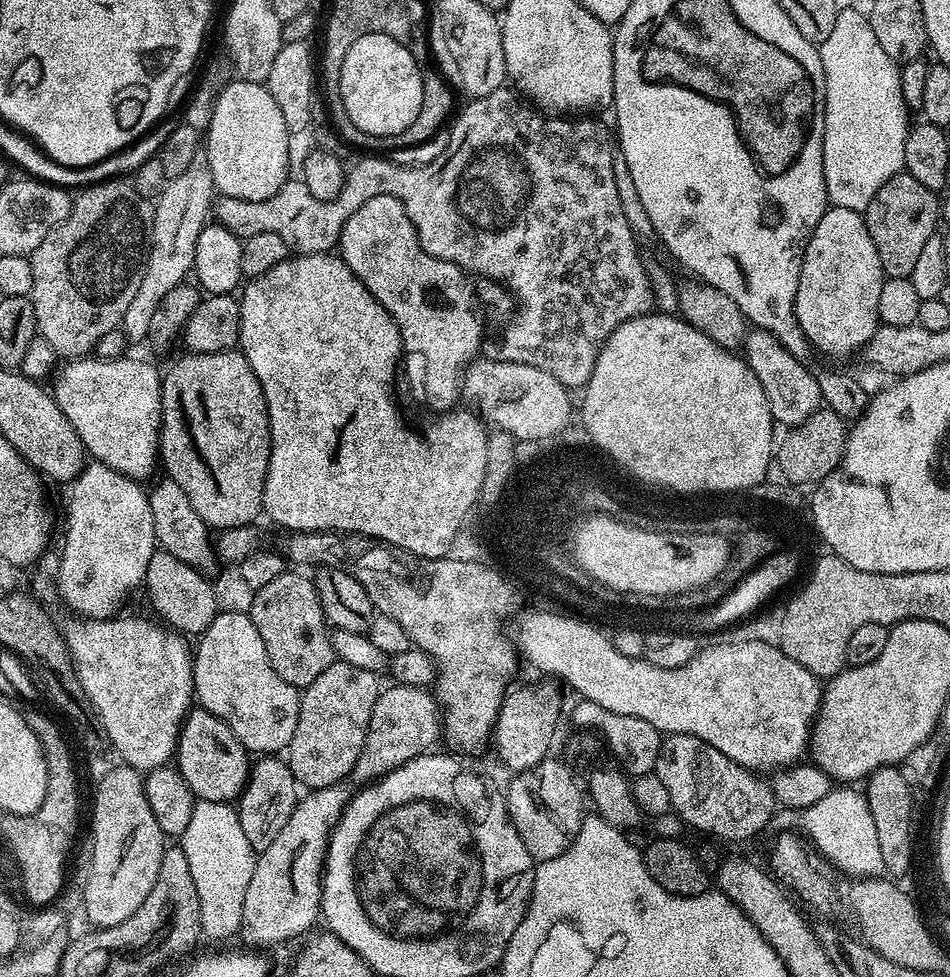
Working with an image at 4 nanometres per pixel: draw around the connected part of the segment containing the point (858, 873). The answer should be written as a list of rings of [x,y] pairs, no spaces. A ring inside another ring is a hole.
[[[836,786],[826,798],[814,802],[814,806],[806,810],[812,823],[806,836],[829,865],[849,872],[849,877],[876,878],[884,872],[882,853],[878,850],[878,830],[874,830],[874,818],[870,818],[870,806],[863,791],[856,789],[855,792],[854,789],[852,786]]]

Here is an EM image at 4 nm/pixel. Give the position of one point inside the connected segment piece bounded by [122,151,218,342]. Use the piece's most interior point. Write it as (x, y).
(181, 211)

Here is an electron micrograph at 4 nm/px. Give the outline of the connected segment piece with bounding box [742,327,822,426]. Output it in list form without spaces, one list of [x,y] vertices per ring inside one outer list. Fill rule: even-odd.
[[[753,327],[744,338],[742,355],[748,361],[750,370],[754,370],[758,382],[762,382],[762,390],[766,390],[766,398],[772,407],[772,419],[777,425],[801,424],[822,407],[819,383],[810,368],[804,365],[803,359],[794,358],[773,332]]]

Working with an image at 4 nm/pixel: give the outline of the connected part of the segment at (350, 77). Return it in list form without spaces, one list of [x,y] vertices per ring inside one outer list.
[[[385,34],[363,35],[342,62],[340,90],[350,121],[371,136],[402,134],[422,110],[422,66],[407,43]]]

